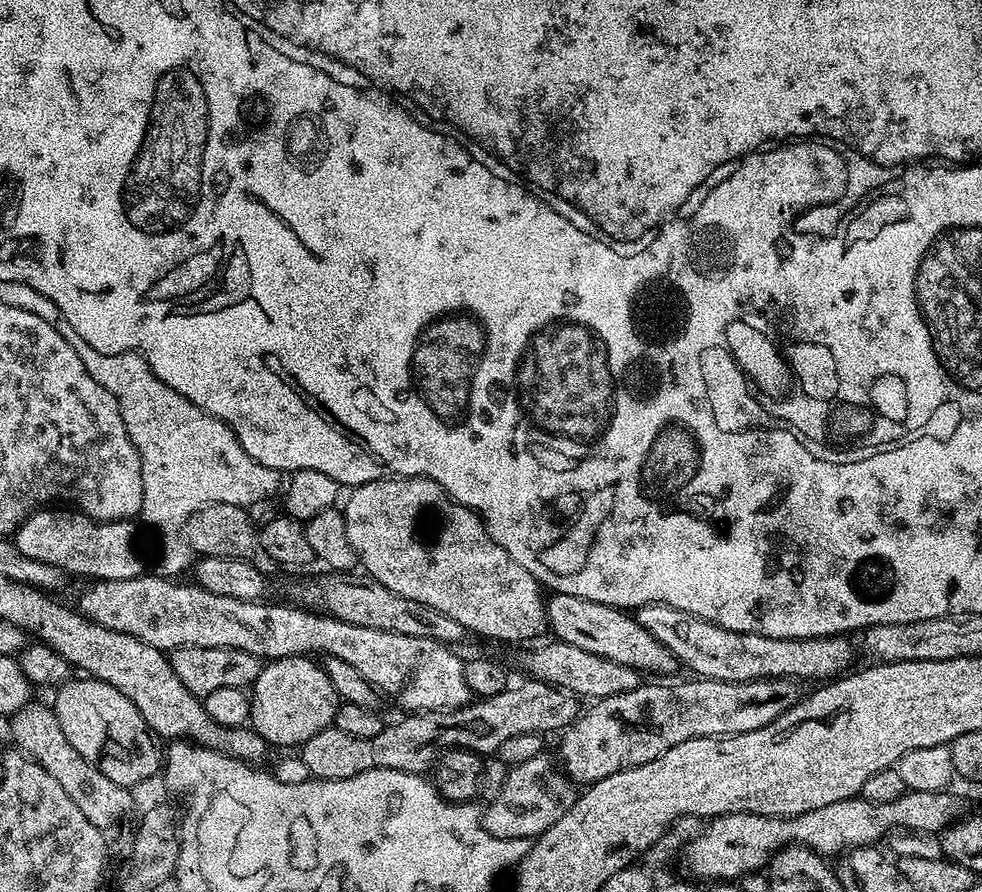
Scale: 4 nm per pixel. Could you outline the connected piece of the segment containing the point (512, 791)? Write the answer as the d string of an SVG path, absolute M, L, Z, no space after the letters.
M548 754L530 758L530 762L511 765L507 772L508 777L501 782L496 797L482 808L482 823L490 834L498 838L535 838L550 830L550 826L554 826L554 822L574 806L577 785L564 775L557 761L553 757L551 760Z

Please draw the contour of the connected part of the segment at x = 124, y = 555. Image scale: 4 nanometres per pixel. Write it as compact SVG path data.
M45 506L20 523L14 539L22 554L59 568L61 573L92 576L88 578L93 581L125 580L146 572L140 532L134 525L132 520L91 520L84 512L68 506Z

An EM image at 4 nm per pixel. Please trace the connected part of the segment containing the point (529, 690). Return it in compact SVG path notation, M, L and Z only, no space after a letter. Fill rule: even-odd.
M524 678L521 684L515 684L493 696L473 699L463 708L404 714L393 724L385 723L383 730L374 734L374 738L350 738L350 734L342 734L342 730L335 726L327 728L299 745L298 759L306 766L309 777L317 780L354 778L354 774L375 768L420 774L425 771L427 748L436 748L441 744L444 750L467 748L477 754L495 754L506 738L518 738L518 734L556 734L581 715L581 701L571 692L531 678Z

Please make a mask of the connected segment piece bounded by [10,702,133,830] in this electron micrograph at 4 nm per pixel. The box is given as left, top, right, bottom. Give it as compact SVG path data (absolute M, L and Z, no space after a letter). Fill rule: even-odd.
M30 702L10 717L12 740L16 743L13 745L31 760L38 762L38 766L42 766L46 774L51 774L62 785L62 790L66 790L66 795L73 800L74 806L78 806L78 810L82 810L82 814L86 814L86 818L94 822L94 826L102 830L114 827L116 820L122 819L131 810L133 793L118 786L118 782L106 778L106 774L102 774L98 766L86 762L86 758L82 758L82 754L78 754L78 750L70 746L66 734L62 734L62 726L58 726L58 718L51 707L47 703L36 703Z

